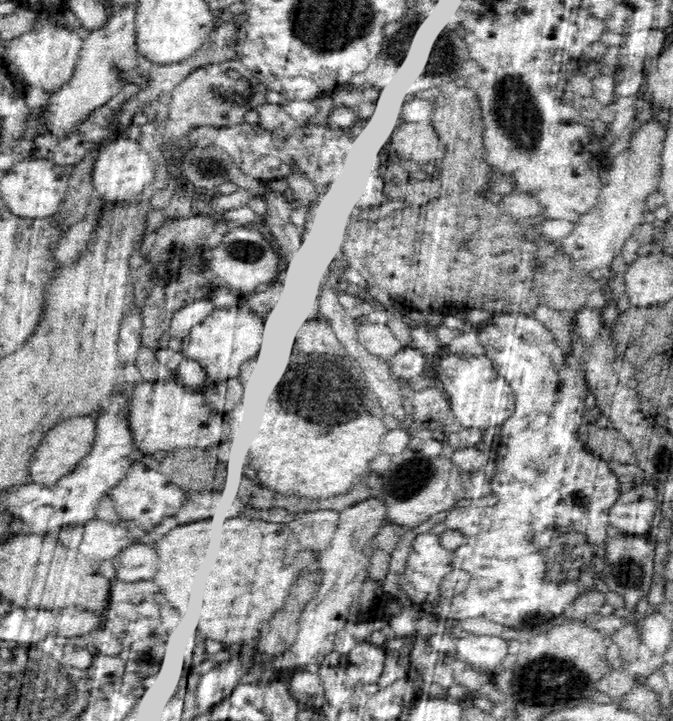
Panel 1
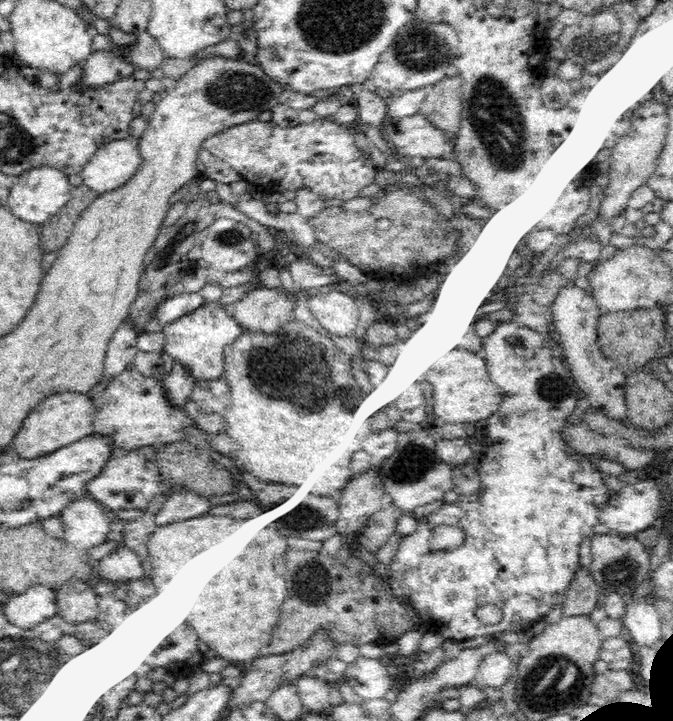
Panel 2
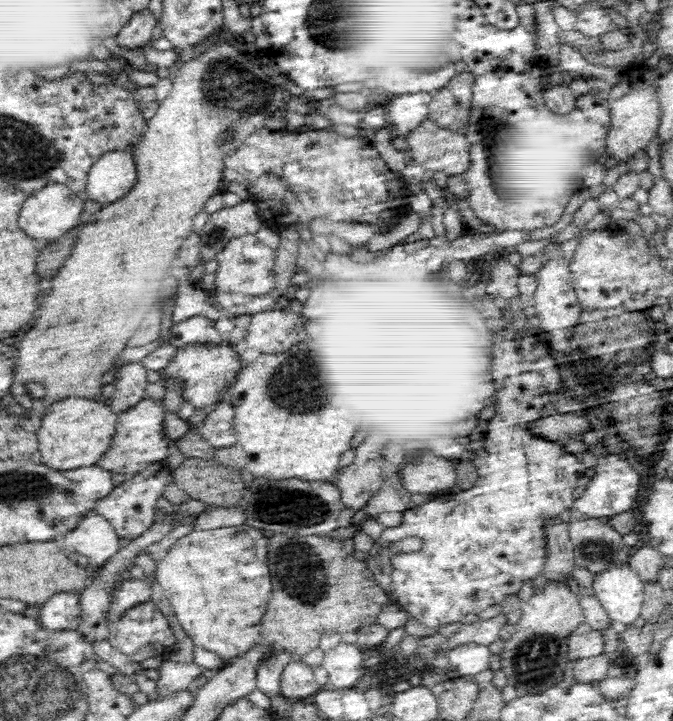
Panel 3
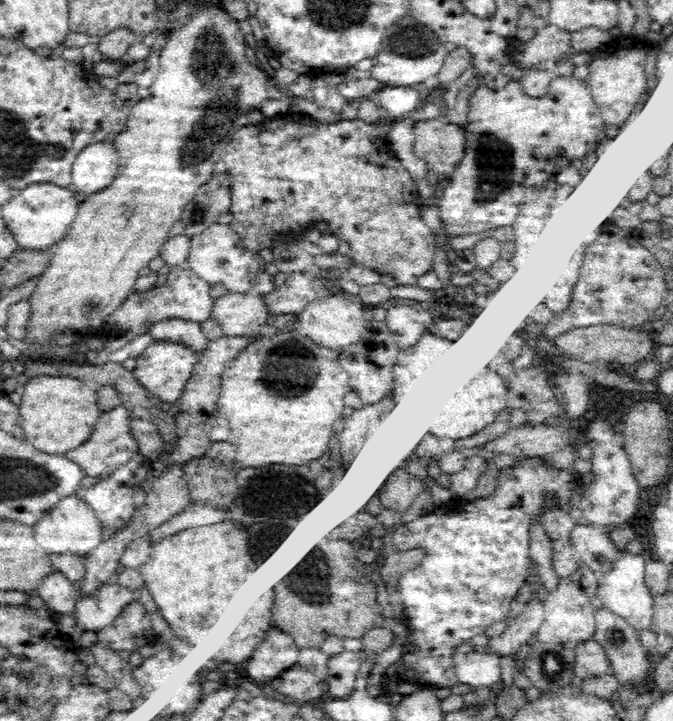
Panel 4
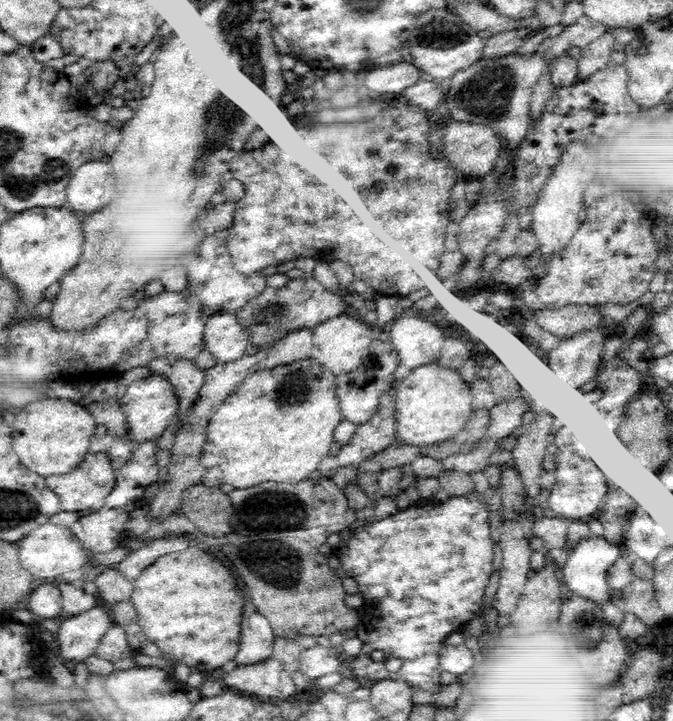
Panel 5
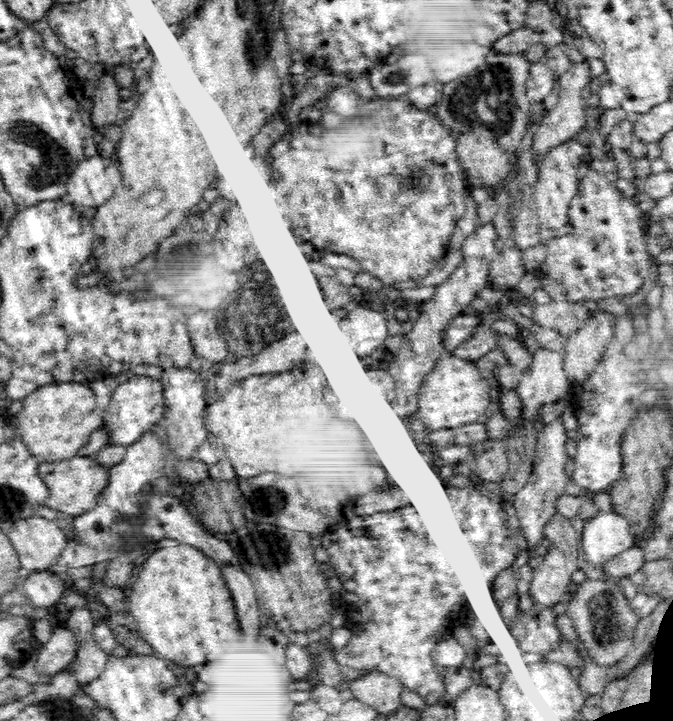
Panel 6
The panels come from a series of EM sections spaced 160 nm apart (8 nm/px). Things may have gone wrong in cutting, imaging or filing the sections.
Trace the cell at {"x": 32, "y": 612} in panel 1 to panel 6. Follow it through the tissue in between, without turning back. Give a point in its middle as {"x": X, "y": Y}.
{"x": 44, "y": 589}

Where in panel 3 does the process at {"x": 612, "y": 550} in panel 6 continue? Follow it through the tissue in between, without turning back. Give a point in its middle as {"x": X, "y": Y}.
{"x": 619, "y": 590}

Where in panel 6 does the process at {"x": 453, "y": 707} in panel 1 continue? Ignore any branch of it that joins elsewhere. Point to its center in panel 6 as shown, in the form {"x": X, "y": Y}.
{"x": 385, "y": 694}

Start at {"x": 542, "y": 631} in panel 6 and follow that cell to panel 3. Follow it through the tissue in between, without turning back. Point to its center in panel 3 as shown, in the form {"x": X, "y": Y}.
{"x": 585, "y": 642}

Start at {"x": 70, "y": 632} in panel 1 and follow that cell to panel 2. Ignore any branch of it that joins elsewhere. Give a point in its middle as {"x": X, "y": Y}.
{"x": 77, "y": 603}

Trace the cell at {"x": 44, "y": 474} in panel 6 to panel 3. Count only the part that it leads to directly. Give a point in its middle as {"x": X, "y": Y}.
{"x": 140, "y": 440}

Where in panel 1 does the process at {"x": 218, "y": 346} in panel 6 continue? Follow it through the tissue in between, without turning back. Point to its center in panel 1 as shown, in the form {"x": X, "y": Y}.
{"x": 313, "y": 337}

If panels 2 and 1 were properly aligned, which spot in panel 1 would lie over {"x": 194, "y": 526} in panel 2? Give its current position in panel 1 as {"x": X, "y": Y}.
{"x": 198, "y": 532}

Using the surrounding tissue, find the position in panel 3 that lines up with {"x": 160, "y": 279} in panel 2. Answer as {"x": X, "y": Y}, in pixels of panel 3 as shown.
{"x": 180, "y": 297}

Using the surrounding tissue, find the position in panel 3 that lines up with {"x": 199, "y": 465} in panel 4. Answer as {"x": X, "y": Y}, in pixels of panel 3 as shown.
{"x": 208, "y": 473}

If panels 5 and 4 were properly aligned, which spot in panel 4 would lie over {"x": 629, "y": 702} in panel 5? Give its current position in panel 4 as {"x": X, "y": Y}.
{"x": 659, "y": 710}

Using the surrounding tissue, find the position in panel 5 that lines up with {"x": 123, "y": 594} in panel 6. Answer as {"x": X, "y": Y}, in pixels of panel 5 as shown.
{"x": 123, "y": 599}

